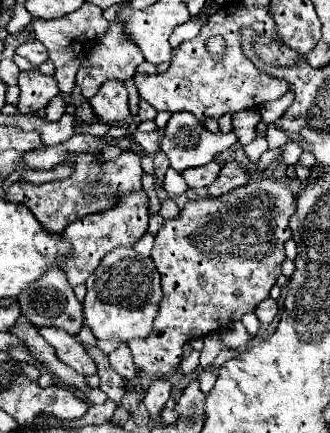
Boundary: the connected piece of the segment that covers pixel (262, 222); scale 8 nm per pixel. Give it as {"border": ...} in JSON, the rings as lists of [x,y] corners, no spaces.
{"border":[[[257,177],[243,187],[235,187],[219,197],[205,197],[199,201],[189,201],[177,219],[167,219],[159,233],[155,235],[153,261],[161,275],[163,301],[153,323],[153,337],[145,341],[129,341],[135,365],[151,377],[165,377],[177,373],[177,365],[183,359],[183,345],[197,337],[207,337],[209,333],[223,331],[229,323],[241,321],[245,313],[253,313],[255,307],[269,297],[271,287],[281,275],[281,265],[285,261],[285,243],[291,239],[289,219],[295,213],[295,195],[291,193],[287,181]]]}

